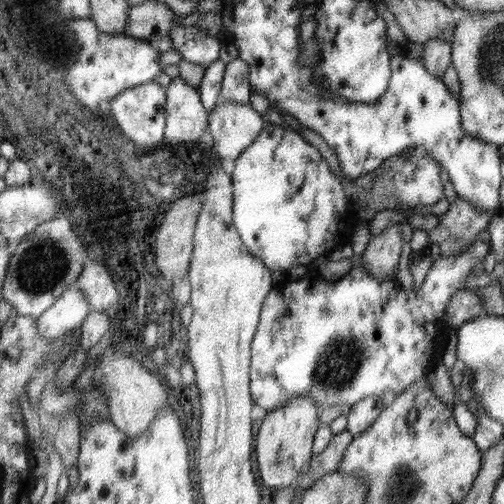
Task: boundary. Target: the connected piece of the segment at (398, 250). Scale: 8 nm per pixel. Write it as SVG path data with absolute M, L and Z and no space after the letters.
M406 218L386 227L377 236L370 235L368 245L362 254L365 264L363 268L368 270L373 278L377 278L377 281L395 279L393 270L397 268L401 260L403 246L408 239L401 232L401 224L404 222Z

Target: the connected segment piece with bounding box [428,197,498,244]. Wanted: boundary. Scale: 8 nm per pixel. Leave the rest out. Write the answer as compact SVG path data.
M457 197L449 204L448 210L441 216L437 227L431 229L430 242L443 242L454 240L455 242L467 242L471 244L473 238L482 230L486 230L491 218L498 210L479 211L471 201Z

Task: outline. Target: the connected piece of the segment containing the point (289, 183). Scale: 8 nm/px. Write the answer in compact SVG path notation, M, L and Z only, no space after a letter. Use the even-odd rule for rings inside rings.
M268 124L267 127L261 131L257 140L253 142L253 144L236 160L235 169L232 172L234 185L234 223L241 238L244 239L245 245L249 247L250 251L252 251L253 256L264 260L265 264L271 270L285 272L290 268L295 268L295 266L309 265L315 260L315 258L319 258L319 256L327 256L339 246L350 244L350 236L353 229L358 225L356 220L357 211L362 205L360 203L353 204L351 203L351 200L347 198L345 184L343 184L345 178L345 172L342 172L341 174L331 172L329 162L321 156L321 152L319 152L311 142L307 142L301 133L297 133L296 131L293 131L293 129L287 128L281 124Z

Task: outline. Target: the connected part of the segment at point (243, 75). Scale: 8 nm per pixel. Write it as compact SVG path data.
M241 57L227 63L221 100L249 104L253 94L249 75L249 65Z

